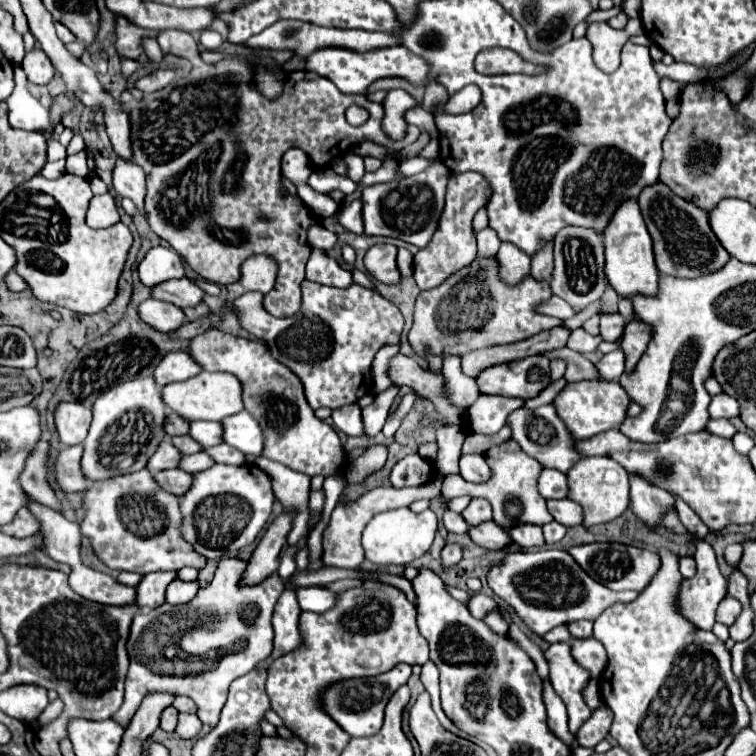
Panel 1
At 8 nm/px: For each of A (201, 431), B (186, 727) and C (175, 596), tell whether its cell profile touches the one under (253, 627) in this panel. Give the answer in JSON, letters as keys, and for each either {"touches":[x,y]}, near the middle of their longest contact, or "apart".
{"A":"apart","B":{"touches":[200,719]},"C":{"touches":[186,602]}}

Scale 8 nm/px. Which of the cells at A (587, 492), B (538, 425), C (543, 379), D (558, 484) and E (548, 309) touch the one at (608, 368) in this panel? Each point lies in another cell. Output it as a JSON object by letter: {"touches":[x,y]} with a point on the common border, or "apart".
{"A":"apart","B":"apart","C":"apart","D":"apart","E":"apart"}

